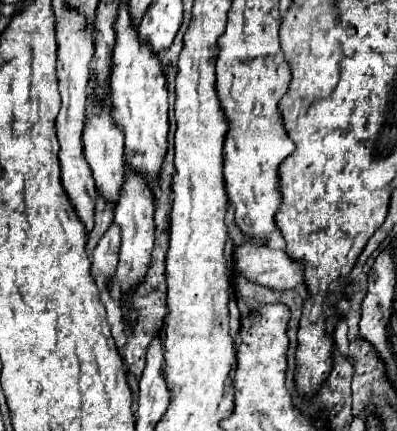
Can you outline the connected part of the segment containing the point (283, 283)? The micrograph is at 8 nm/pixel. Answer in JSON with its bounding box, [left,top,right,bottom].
[234,241,304,289]

